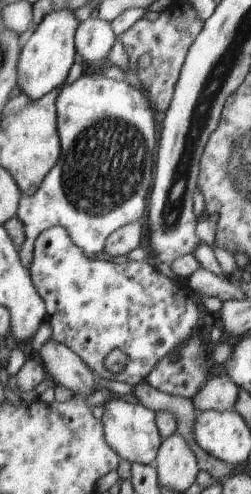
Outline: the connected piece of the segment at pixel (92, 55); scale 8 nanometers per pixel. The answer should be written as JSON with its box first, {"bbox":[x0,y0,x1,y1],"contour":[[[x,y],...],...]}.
{"bbox":[76,17,116,74],"contour":[[[100,17],[84,20],[76,34],[76,47],[88,74],[108,66],[107,56],[116,38],[110,21]]]}

